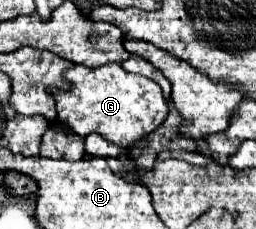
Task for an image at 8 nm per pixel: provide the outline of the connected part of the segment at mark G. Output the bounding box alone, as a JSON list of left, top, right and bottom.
[53,63,167,149]

